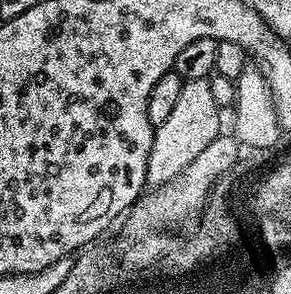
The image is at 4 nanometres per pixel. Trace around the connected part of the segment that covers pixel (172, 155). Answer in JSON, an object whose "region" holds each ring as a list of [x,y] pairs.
{"region":[[[208,80],[189,81],[183,84],[169,121],[155,128],[153,147],[149,149],[147,165],[147,182],[152,188],[173,181],[173,177],[180,175],[189,165],[189,161],[197,157],[197,153],[205,153],[205,145],[209,145],[209,141],[213,138],[211,111],[213,112],[214,107],[215,102],[211,96]]]}

